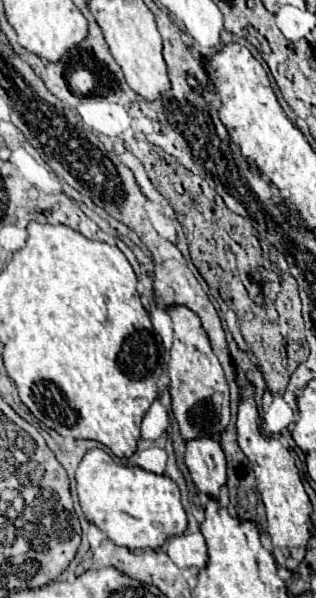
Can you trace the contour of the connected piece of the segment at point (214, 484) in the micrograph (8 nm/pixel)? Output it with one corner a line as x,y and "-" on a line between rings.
210,438
186,442
186,466
196,490
218,500
220,488
226,484
226,460
220,444

